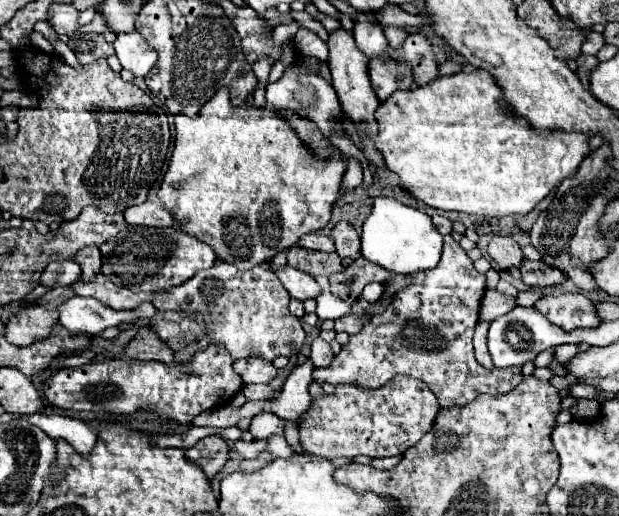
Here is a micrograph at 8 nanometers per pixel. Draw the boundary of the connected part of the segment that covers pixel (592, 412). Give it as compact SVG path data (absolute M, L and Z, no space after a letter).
M580 399L580 402L569 411L575 420L592 419L600 413L600 407L600 403L596 400Z

